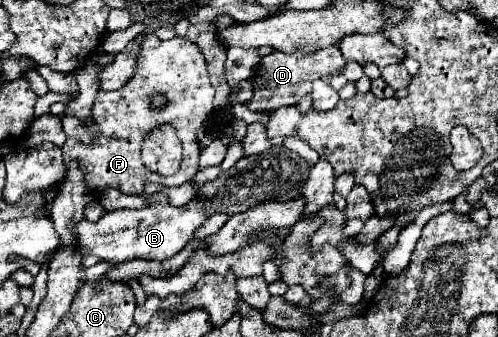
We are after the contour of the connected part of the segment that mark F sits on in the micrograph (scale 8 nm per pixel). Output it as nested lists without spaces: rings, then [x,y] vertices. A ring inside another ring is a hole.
[[[174,37],[162,41],[156,49],[142,49],[138,55],[138,73],[118,91],[100,91],[92,107],[92,123],[82,121],[82,129],[96,127],[100,133],[92,135],[92,143],[82,143],[76,137],[68,137],[64,143],[64,163],[80,163],[84,173],[84,185],[90,193],[102,195],[106,189],[118,189],[122,193],[142,193],[150,183],[150,171],[140,161],[140,141],[150,129],[174,119],[174,127],[180,133],[183,157],[174,185],[182,185],[196,175],[198,165],[198,141],[196,133],[206,123],[214,101],[214,87],[210,85],[206,61],[196,43]],[[152,97],[166,97],[164,107],[152,107]]]

